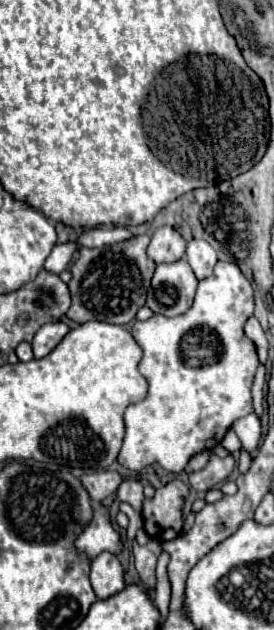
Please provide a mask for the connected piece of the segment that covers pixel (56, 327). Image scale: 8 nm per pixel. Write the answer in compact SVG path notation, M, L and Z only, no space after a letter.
M51 322L51 324L43 324L43 328L39 328L39 332L33 338L33 352L35 358L43 358L47 356L61 340L63 336L69 332L69 326L65 322Z

